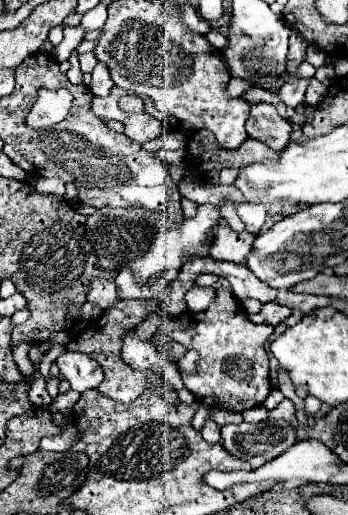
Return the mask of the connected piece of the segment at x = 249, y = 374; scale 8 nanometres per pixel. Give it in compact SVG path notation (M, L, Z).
M219 287L215 291L215 301L211 303L209 313L181 313L175 321L171 321L169 313L153 311L135 327L135 333L141 341L151 341L157 335L157 329L159 335L167 335L169 342L179 343L187 351L195 350L199 353L196 373L182 374L182 379L200 404L202 402L210 407L245 411L261 405L271 393L269 359L263 345L273 333L273 327L251 323L243 305L235 301L231 289Z

